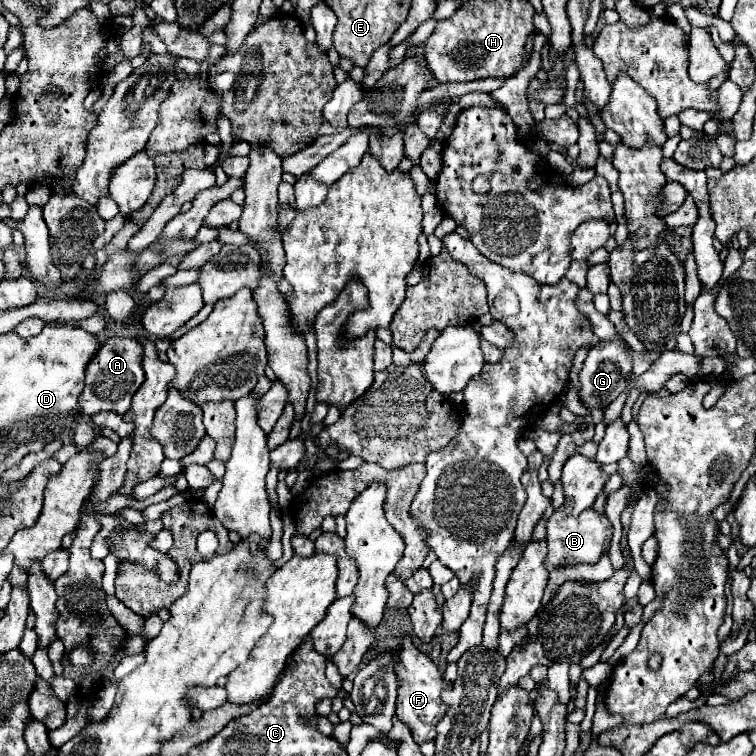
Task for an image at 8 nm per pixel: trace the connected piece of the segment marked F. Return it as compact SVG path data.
M410 638L402 640L402 648L398 650L398 662L396 662L396 674L400 676L400 688L398 688L398 714L402 722L406 722L412 728L412 736L418 744L426 740L436 738L436 724L444 718L448 712L448 704L442 702L442 690L452 688L448 680L442 678L442 672L438 672L438 666L422 654Z

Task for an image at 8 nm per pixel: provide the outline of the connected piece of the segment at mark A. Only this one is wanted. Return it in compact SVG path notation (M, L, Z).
M132 338L106 340L86 368L86 386L84 386L84 392L80 394L80 400L78 400L82 412L88 416L98 414L102 410L126 414L130 408L132 396L136 394L136 390L144 382L142 356L144 356L144 348Z

